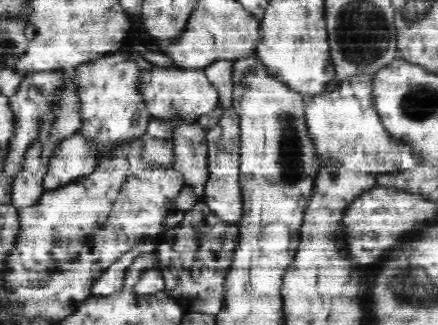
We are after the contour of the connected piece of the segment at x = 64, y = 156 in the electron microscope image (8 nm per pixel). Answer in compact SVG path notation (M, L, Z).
M81 133L66 138L61 146L54 158L50 159L43 177L42 186L46 190L77 182L96 168L95 151Z

